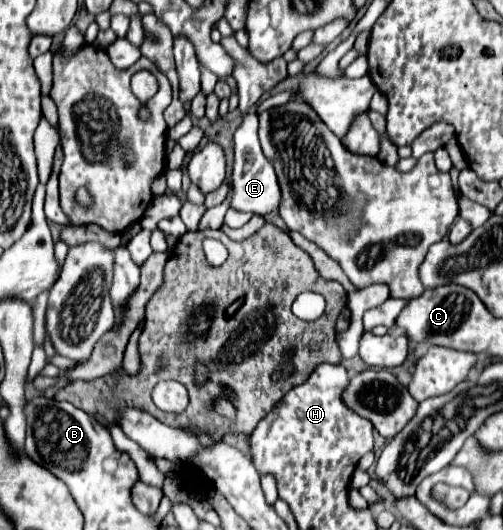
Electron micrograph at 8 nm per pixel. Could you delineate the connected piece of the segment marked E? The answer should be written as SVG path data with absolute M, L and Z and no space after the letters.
M245 115L241 127L235 131L235 167L233 167L233 191L229 207L235 211L249 211L257 215L267 215L279 207L281 189L271 163L265 159L259 139L257 139L257 115Z

